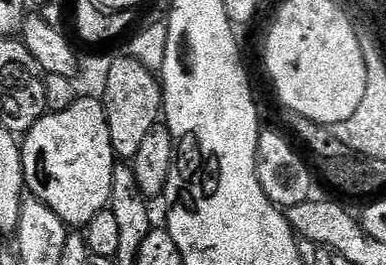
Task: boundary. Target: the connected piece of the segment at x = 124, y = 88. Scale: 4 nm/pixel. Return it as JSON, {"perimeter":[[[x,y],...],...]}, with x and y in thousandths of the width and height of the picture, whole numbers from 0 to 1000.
{"perimeter":[[[298,208],[280,283],[277,340],[262,370],[280,445],[280,506],[290,506],[290,566],[316,611],[345,608],[352,566],[373,540],[383,491],[412,464],[420,419],[420,325],[412,291],[376,257],[345,208]]]}

